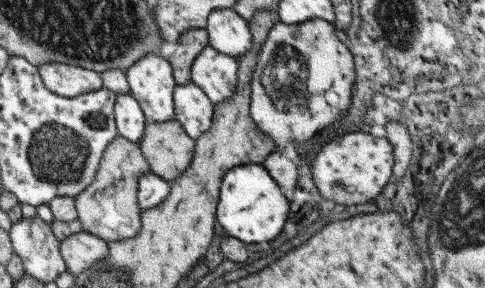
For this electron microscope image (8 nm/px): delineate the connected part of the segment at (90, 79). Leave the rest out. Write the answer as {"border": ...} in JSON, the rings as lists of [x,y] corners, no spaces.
{"border":[[[45,63],[38,67],[45,87],[61,97],[74,98],[104,87],[101,74],[76,65]]]}

